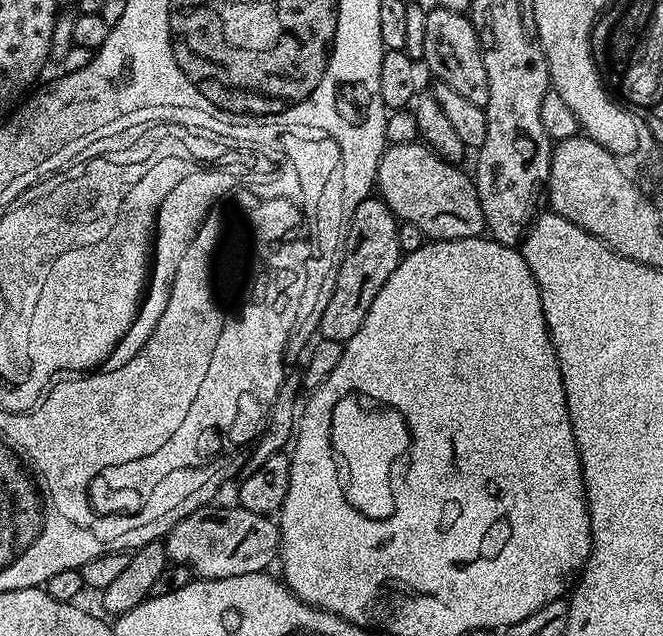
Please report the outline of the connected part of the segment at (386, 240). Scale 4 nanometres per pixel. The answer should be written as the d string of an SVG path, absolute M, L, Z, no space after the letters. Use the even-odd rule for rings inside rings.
M369 198L358 202L344 242L344 250L335 269L336 282L331 285L333 294L326 310L319 316L319 335L326 340L346 342L358 334L366 314L370 310L370 302L382 290L386 278L394 274L400 265L402 253L398 246L398 221L392 211L379 198Z

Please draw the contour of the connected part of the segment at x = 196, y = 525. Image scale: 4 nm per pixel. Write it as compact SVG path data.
M239 506L212 507L187 514L171 528L164 540L169 559L186 565L197 577L207 580L267 571L279 555L279 525L269 516Z

